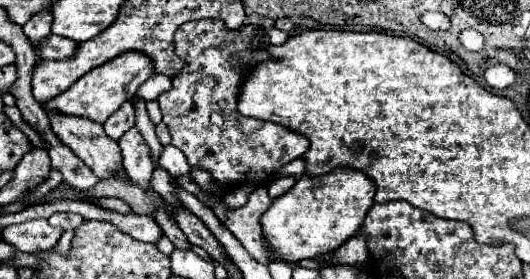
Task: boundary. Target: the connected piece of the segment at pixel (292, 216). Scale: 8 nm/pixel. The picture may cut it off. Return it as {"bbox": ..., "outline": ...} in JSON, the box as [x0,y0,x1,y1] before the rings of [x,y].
{"bbox":[263,167,373,263],"outline":[[[353,167],[335,169],[321,177],[303,175],[283,197],[277,197],[263,213],[263,233],[279,259],[287,263],[311,259],[319,253],[339,249],[347,239],[351,239],[363,225],[363,219],[373,205],[373,197],[373,179],[367,179],[367,175],[355,171]]]}

